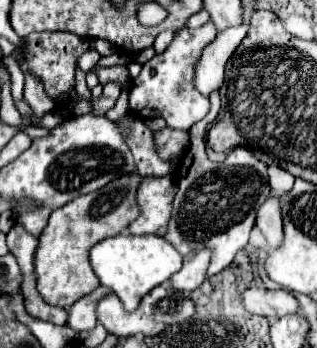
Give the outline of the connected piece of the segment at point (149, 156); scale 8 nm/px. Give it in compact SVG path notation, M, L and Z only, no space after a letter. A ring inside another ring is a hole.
M125 114L115 122L119 130L123 132L123 138L127 140L127 146L133 152L135 166L143 176L165 176L171 174L169 162L163 162L153 144L153 132L145 126L143 120L131 118L131 114Z

